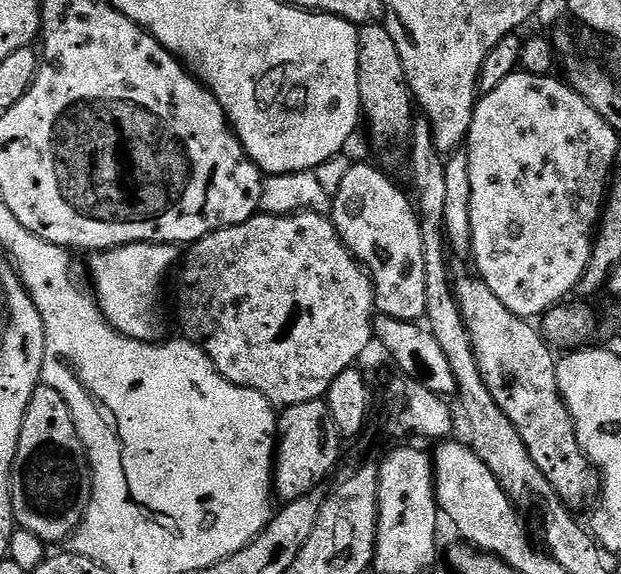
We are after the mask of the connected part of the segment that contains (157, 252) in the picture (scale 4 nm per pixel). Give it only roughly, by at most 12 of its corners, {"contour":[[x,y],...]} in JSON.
{"contour":[[173,244],[93,253],[93,295],[133,340],[162,332]]}

